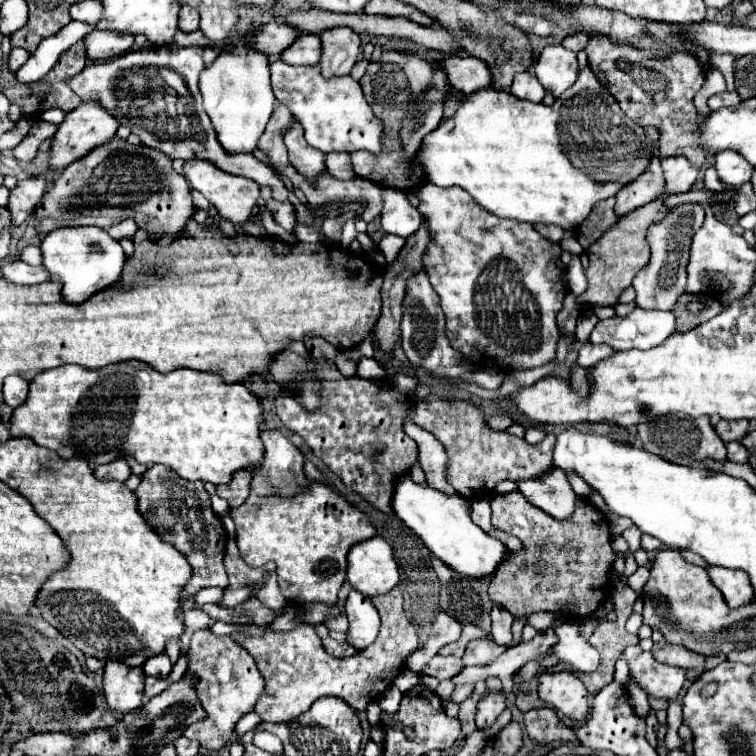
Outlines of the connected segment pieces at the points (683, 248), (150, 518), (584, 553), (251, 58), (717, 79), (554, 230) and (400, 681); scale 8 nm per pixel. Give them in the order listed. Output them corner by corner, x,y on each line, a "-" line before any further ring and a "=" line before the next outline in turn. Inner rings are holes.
684,203
668,211
662,223
656,223
648,231
648,243
652,249
652,257
648,265
636,275
634,289
636,289
636,303
642,309
664,309
670,311
676,299
686,291
686,265
688,253
694,233
704,223
704,207
700,203
=
152,465
142,475
136,495
138,495
138,509
144,515
144,519
160,533
164,541
178,547
192,565
192,577
182,591
182,599
186,595
198,593
204,587
228,587
228,577
222,565
226,549
226,531
222,527
222,521
210,507
210,495
204,489
204,483
184,481
166,465
=
520,491
496,495
490,501
490,505
492,505
492,525
496,529
504,529
504,531
520,537
524,543
524,547
518,555
508,557
506,563
500,565
500,569
496,571
496,575
488,587
490,599
496,605
508,609
516,617
530,615
536,611
554,611
554,613
568,615
568,619
574,619
574,621
578,621
598,609
600,601
606,599
606,595
610,593
608,573
610,573
610,567
612,567
616,555
610,547
612,537
610,537
608,521
588,499
578,497
578,507
576,507
574,515
570,515
570,519
562,519
562,521
538,511
538,507
528,503
=
238,39
232,43
230,51
220,51
214,63
204,67
198,85
204,99
204,109
218,131
218,141
222,147
228,153
252,153
276,105
266,53
256,51
250,41
=
718,69
708,71
708,73
706,73
706,83
704,83
704,87
702,87
700,91
698,91
698,95
694,97
694,105
696,105
698,113
700,113
702,117
708,117
708,115
710,115
710,109
708,109
706,101
708,101
714,93
722,93
726,90
727,86
724,77
722,77
722,73
720,73
=
536,225
536,229
550,241
558,243
562,239
562,229
560,227
554,227
554,225
=
402,669
402,671
398,673
398,679
394,679
394,685
398,685
402,693
406,693
406,691
412,689
414,685
418,685
418,681
420,681
420,675
418,675
418,673
414,673
414,671
410,671
410,669

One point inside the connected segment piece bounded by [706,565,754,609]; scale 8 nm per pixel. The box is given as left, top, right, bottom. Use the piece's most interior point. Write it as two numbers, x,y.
735,586

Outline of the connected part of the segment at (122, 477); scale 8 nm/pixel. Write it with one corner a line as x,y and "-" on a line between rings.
120,457
120,459
116,459
116,461
112,461
112,463
108,463
108,465
98,465
96,469
94,469
94,475
98,477
98,479
116,479
116,481
120,481
120,483
124,483
128,477
130,477
130,467
128,467
128,463
126,463
126,459
124,457

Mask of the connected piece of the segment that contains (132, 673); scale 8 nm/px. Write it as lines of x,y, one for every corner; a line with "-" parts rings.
108,661
104,667
104,697
112,711
134,713
142,707
144,697
144,671
128,667
120,661

